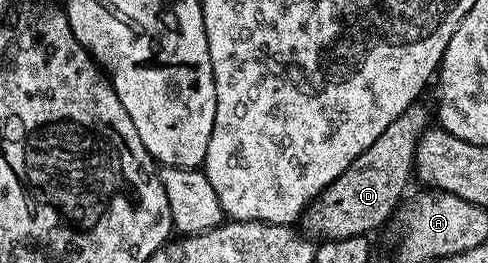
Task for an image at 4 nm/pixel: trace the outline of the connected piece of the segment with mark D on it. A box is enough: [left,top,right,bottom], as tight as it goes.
[298,102,430,240]

